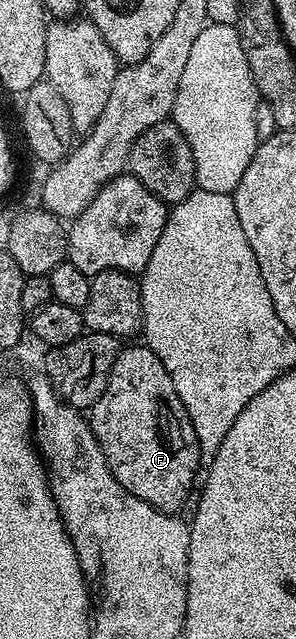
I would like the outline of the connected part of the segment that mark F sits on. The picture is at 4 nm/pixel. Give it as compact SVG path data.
M123 346L119 350L108 385L89 408L88 418L112 477L157 511L181 512L184 497L195 486L194 474L200 471L198 442L168 369L150 347Z

